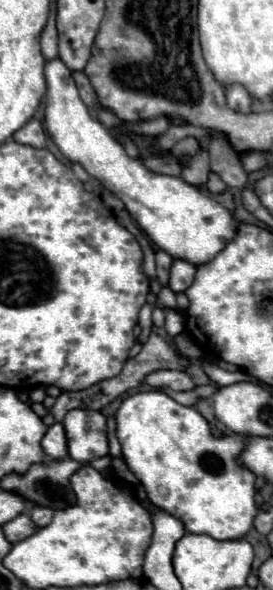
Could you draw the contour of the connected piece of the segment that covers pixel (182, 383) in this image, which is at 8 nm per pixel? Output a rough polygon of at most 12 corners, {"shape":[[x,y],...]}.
{"shape":[[157,370],[145,378],[153,388],[191,390],[191,376],[183,370]]}

